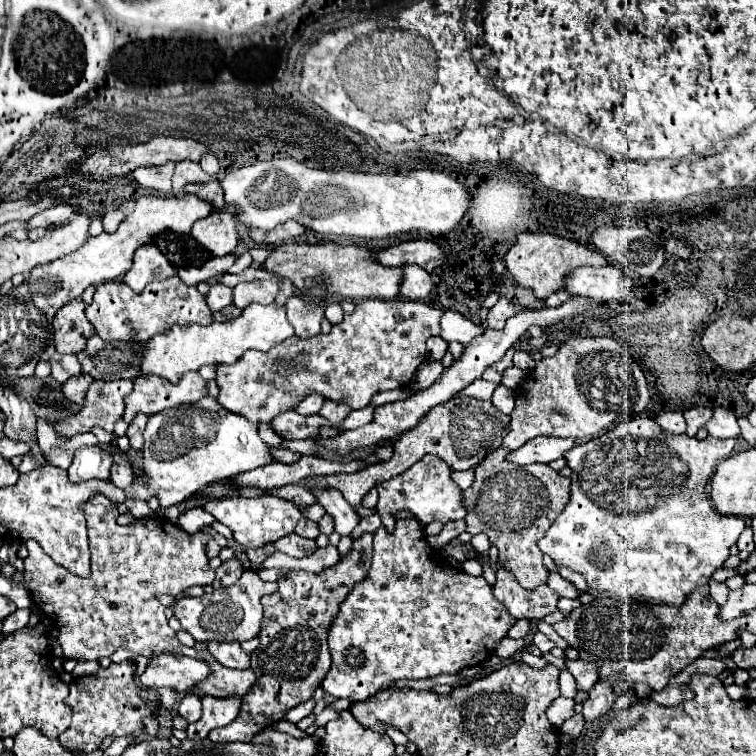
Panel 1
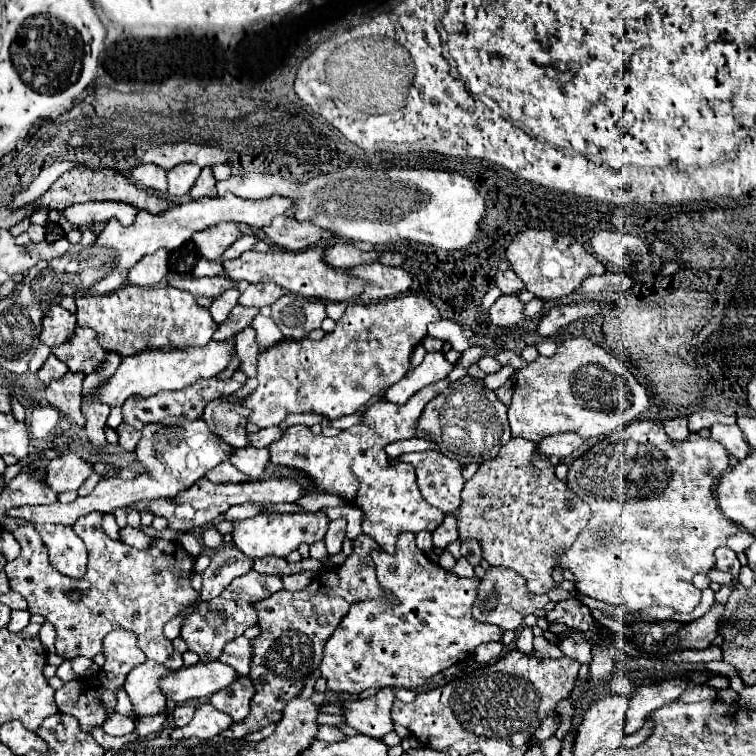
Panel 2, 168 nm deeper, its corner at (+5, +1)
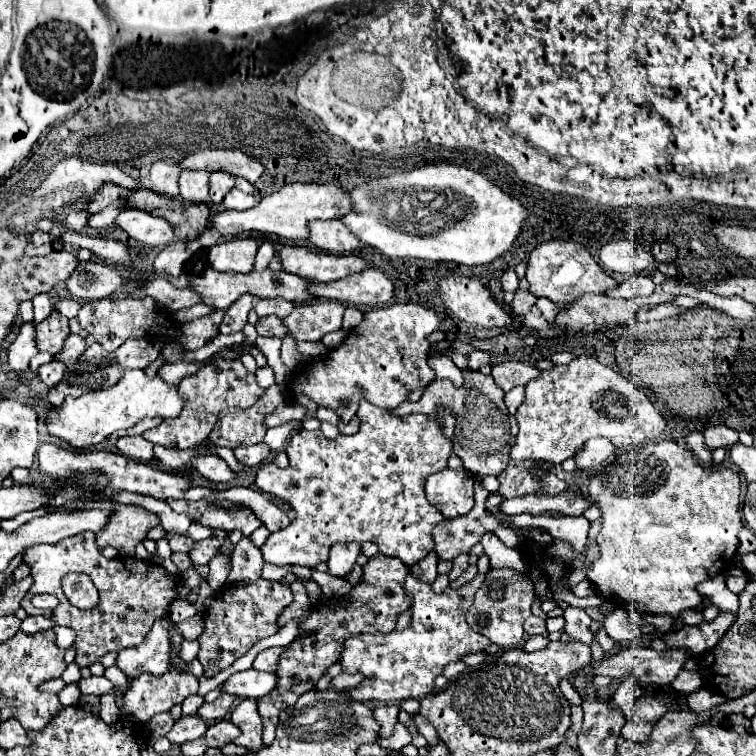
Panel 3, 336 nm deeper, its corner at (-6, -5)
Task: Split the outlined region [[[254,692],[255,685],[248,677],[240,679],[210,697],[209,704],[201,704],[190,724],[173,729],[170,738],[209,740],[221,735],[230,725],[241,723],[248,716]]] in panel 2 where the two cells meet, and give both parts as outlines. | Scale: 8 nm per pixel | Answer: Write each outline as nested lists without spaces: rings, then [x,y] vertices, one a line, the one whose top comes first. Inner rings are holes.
[[[248,677],[233,683],[224,691],[219,691],[210,697],[210,703],[217,710],[229,714],[234,723],[241,723],[250,712],[250,703],[255,692],[255,685]]]
[[[211,703],[201,704],[195,710],[190,724],[173,729],[170,738],[175,741],[185,739],[209,740],[221,735],[221,732],[228,730],[232,724],[234,724],[234,720],[229,714],[217,710]]]

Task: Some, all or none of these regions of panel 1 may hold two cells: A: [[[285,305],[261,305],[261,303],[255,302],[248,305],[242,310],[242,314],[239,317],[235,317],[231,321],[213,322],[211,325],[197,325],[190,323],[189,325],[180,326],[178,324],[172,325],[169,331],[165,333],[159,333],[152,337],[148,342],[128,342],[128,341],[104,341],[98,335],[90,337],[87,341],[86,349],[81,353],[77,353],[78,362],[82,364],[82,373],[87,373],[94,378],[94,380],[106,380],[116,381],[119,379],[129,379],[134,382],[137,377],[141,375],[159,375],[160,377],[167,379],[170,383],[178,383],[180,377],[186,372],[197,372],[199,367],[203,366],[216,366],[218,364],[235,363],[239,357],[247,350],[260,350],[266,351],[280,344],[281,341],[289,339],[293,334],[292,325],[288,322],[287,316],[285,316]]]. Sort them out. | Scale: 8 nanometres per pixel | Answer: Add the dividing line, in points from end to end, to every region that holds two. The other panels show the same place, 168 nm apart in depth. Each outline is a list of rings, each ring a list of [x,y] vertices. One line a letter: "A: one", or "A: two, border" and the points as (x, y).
A: two, border (145, 343), (139, 362), (141, 374)

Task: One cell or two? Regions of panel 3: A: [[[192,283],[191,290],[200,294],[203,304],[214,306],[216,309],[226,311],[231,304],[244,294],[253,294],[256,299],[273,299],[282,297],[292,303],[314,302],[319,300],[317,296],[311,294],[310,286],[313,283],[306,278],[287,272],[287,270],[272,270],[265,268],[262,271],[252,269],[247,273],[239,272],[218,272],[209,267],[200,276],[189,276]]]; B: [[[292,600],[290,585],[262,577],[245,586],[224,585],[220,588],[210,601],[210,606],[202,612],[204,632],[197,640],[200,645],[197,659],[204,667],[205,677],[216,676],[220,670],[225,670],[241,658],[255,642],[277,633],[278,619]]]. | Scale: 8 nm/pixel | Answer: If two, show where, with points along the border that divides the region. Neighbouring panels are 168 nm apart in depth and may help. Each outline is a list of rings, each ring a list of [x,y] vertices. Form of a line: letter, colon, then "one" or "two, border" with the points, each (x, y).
A: one
B: one

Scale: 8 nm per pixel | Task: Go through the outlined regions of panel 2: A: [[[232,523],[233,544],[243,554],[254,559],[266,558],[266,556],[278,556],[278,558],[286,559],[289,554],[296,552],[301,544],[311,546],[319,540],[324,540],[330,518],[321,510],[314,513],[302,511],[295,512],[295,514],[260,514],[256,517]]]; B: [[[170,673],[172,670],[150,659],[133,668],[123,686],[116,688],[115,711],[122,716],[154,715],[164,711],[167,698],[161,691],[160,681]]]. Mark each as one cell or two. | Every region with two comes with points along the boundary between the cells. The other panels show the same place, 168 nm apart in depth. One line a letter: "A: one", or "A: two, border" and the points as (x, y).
A: one
B: two, border (122, 686), (129, 700), (134, 713)

